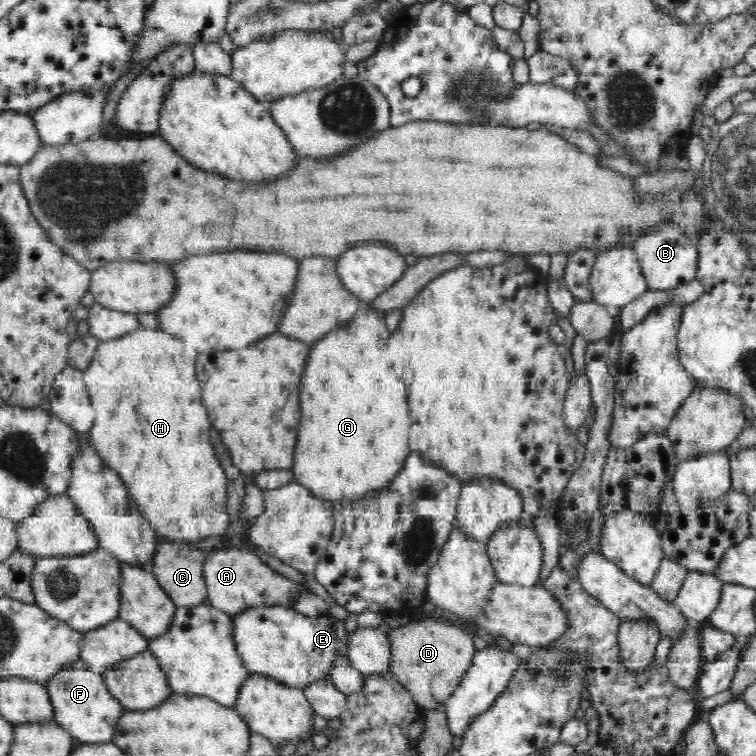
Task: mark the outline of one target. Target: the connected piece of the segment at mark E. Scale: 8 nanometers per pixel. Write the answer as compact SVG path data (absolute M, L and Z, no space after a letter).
M256 607L254 609L250 609L248 611L244 611L240 615L234 615L231 617L234 621L234 643L235 647L239 651L239 655L243 659L243 663L246 665L247 669L251 673L258 673L269 677L270 679L274 679L283 685L288 685L289 687L300 687L303 689L304 687L308 687L310 684L314 682L318 682L320 680L324 680L329 676L330 667L333 665L333 662L336 660L336 657L346 657L348 648L349 648L349 640L350 636L348 631L344 628L344 621L338 620L335 617L311 617L308 615L304 615L303 613L296 612L293 608L290 607Z

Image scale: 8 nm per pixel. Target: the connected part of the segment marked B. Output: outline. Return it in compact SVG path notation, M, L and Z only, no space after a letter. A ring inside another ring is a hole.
M666 224L644 232L632 246L640 263L648 290L665 291L695 279L699 268L699 248L695 240L686 236L679 224Z

